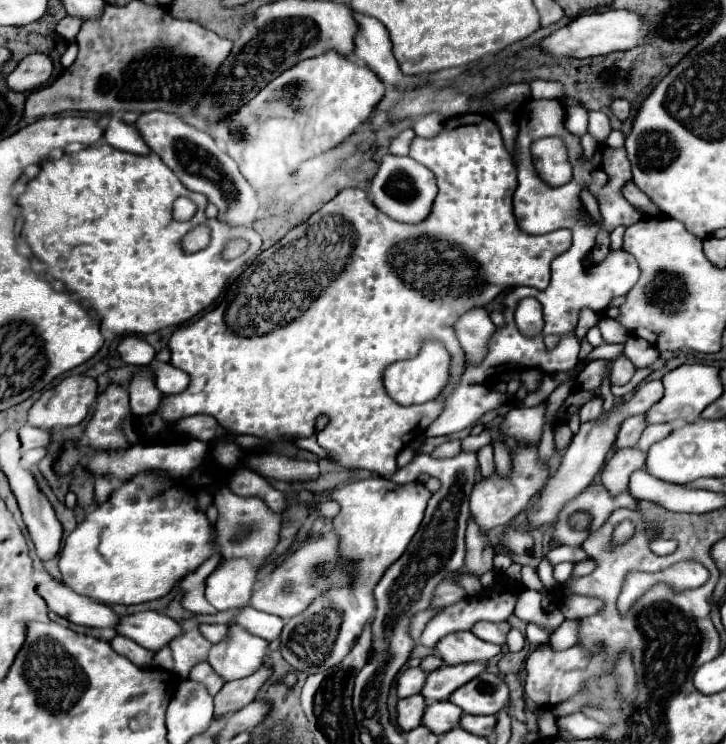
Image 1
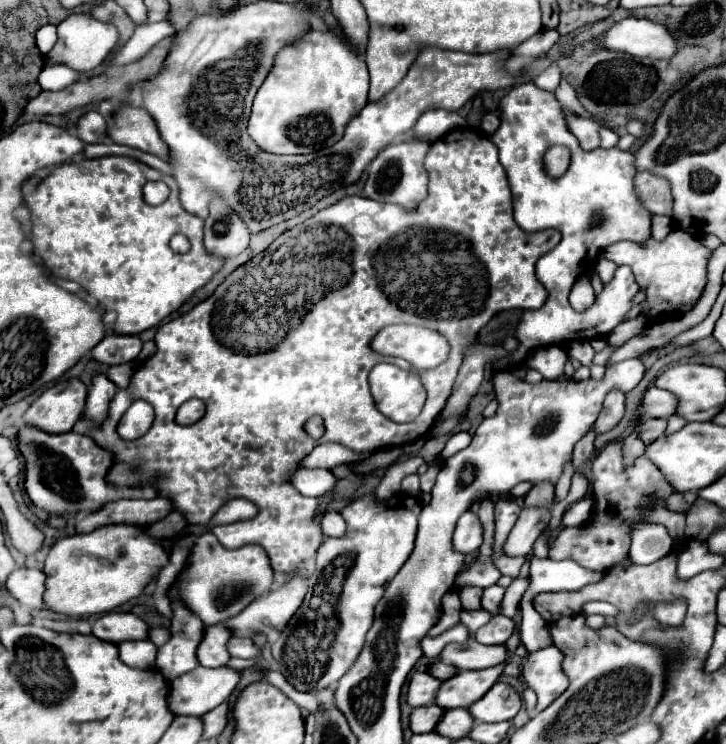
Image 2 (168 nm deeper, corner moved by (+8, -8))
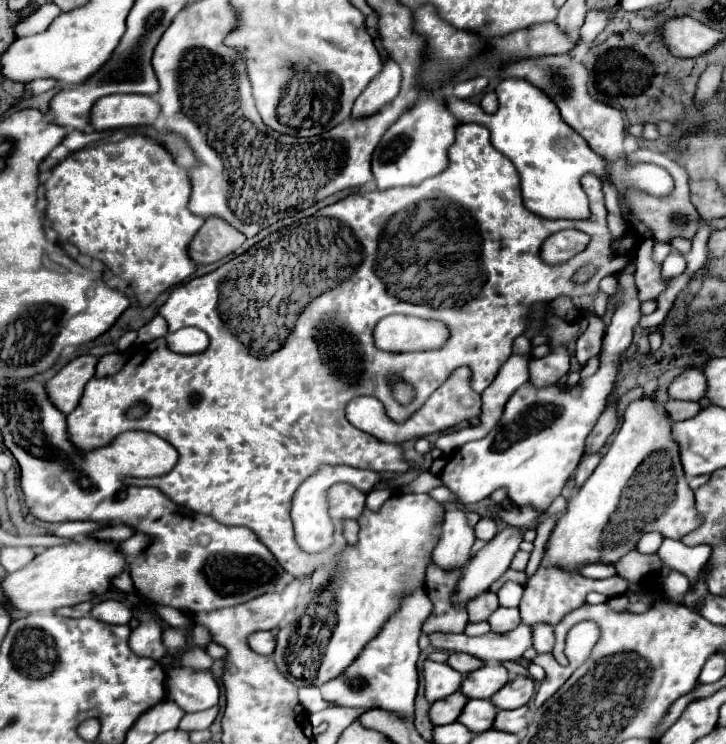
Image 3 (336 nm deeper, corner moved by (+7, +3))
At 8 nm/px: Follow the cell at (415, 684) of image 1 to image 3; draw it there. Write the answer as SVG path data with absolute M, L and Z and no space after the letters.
M432 660L424 662L424 680L426 680L426 698L428 702L442 700L460 690L462 674L450 668L448 664L438 664Z

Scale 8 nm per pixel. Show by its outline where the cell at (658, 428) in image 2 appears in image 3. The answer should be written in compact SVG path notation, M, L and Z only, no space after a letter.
M668 400L666 404L664 404L664 410L668 412L668 416L672 418L672 420L688 420L688 418L692 418L692 416L696 416L700 410L702 410L702 406L700 406L700 402L690 402L690 400Z

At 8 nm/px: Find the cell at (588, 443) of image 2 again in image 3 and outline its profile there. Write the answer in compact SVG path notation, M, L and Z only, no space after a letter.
M592 454L592 456L584 456L576 468L576 474L574 474L574 482L576 482L576 488L580 488L588 476L594 472L594 468L598 466L600 462L600 454Z

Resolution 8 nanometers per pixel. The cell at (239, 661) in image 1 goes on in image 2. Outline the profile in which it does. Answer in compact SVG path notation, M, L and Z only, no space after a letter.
M229 665L217 669L197 667L171 681L169 709L175 715L205 715L223 703L237 687L241 673Z

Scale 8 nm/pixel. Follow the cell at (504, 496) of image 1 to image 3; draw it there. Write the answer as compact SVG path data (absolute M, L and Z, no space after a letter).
M446 508L442 524L442 540L432 552L432 564L442 570L458 570L470 560L470 548L476 540L474 530L466 522L466 514L458 508Z

